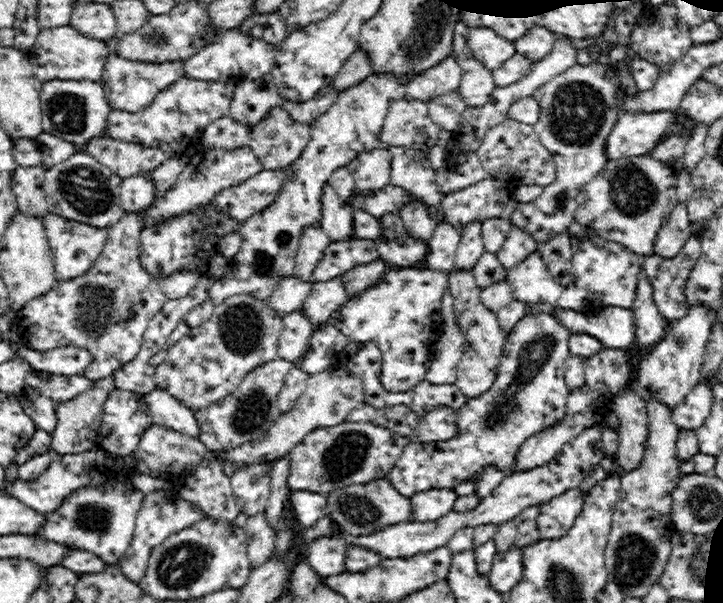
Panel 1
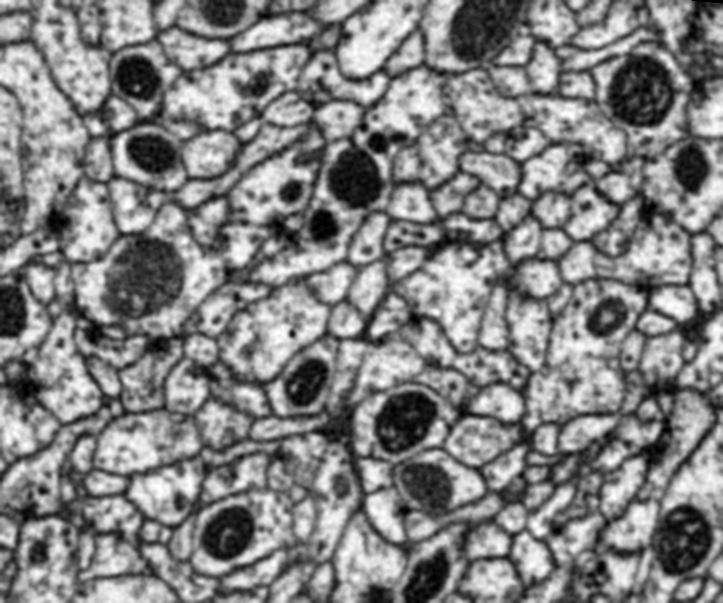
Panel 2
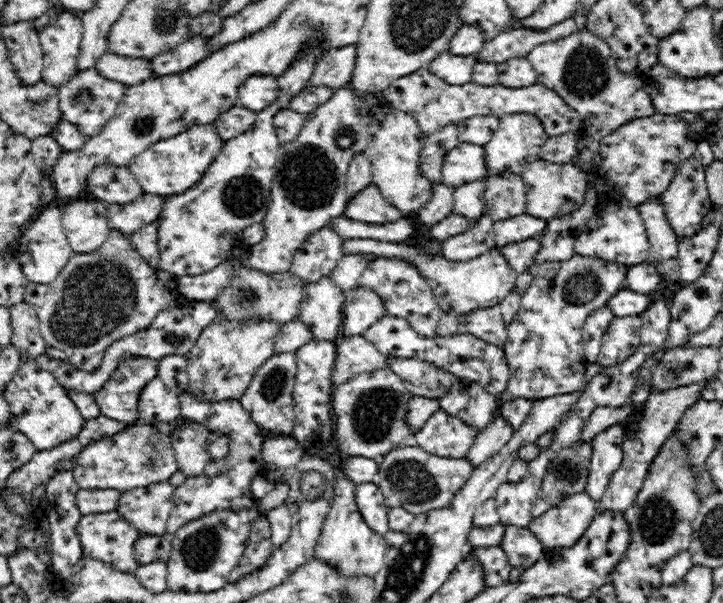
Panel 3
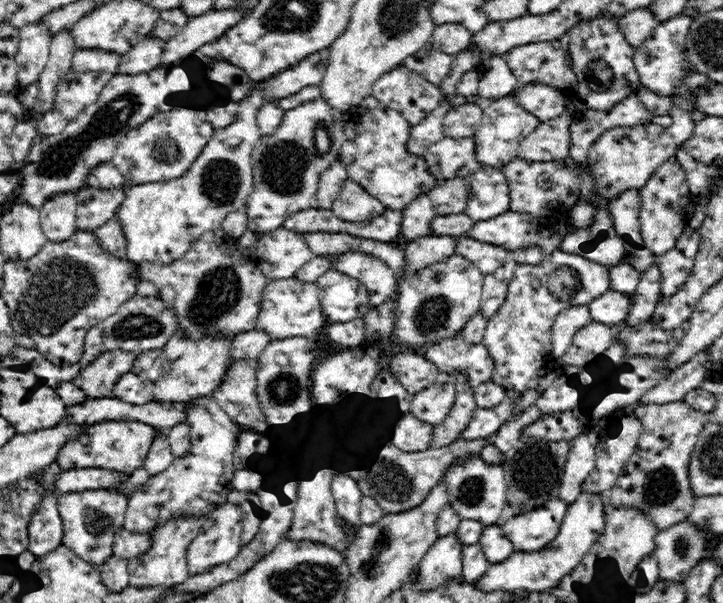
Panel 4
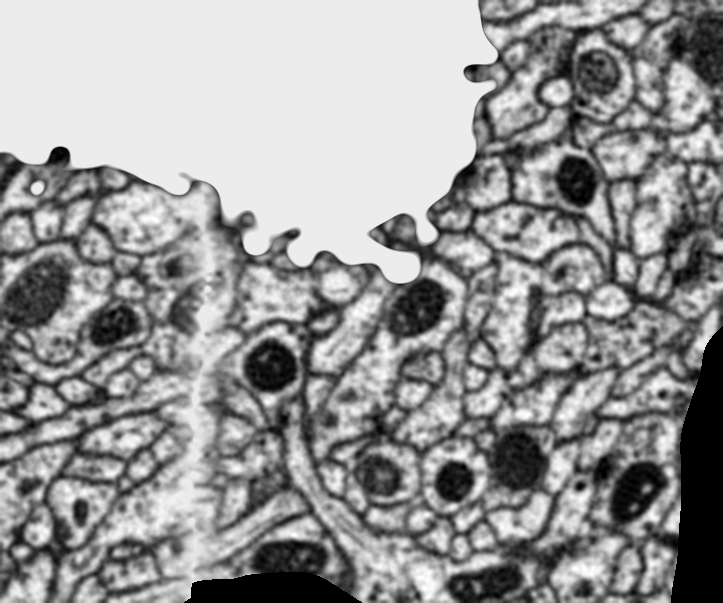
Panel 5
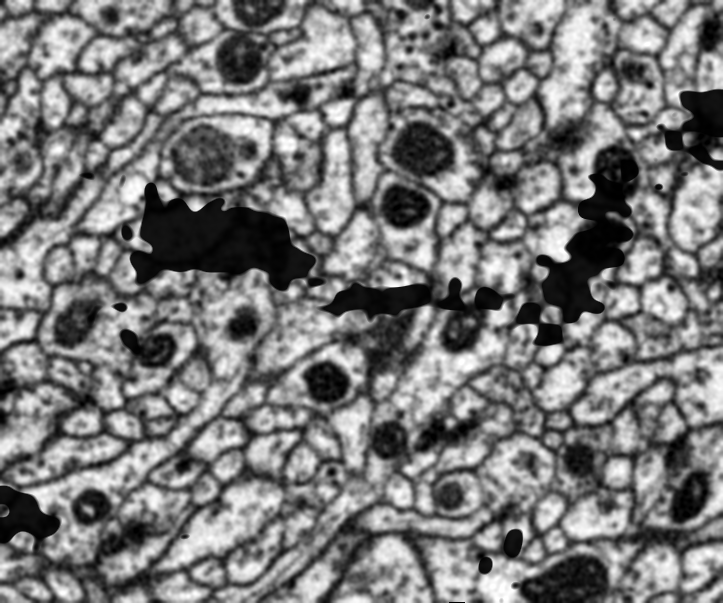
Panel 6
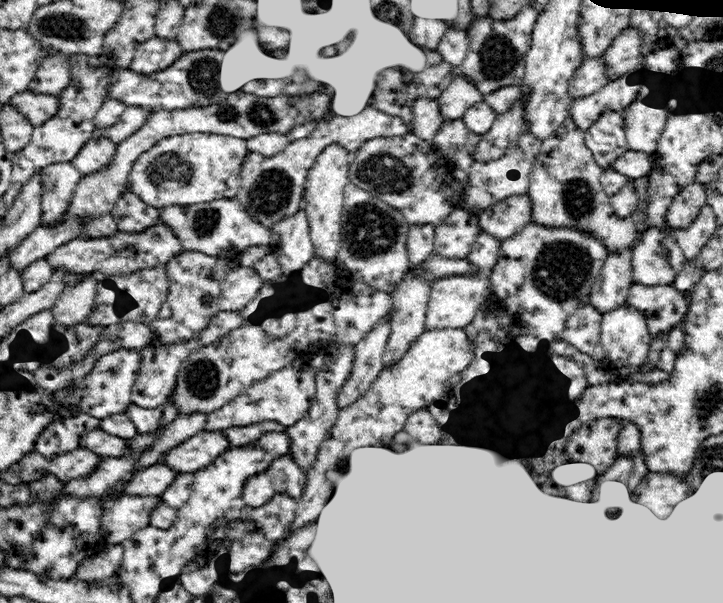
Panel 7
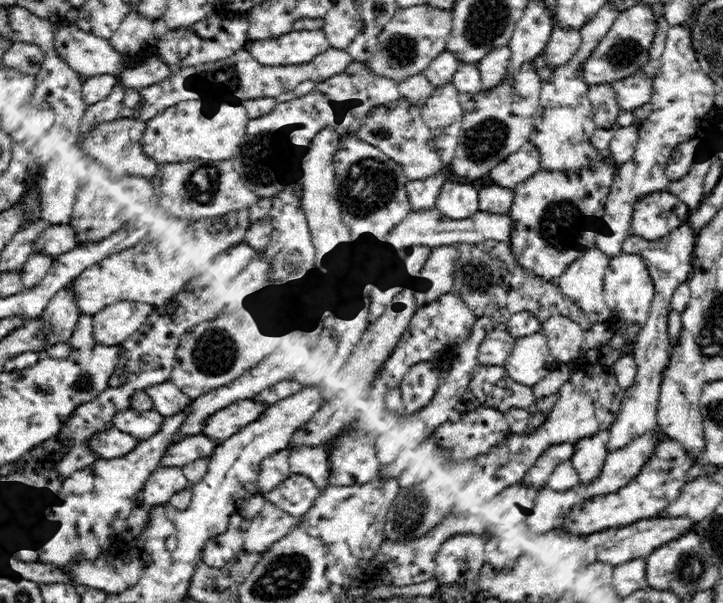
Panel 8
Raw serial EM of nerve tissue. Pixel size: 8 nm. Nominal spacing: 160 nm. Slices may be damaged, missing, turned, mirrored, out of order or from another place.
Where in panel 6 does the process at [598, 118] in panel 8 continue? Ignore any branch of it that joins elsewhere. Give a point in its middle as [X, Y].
[640, 99]

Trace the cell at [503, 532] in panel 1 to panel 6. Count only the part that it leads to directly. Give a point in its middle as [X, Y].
[579, 463]

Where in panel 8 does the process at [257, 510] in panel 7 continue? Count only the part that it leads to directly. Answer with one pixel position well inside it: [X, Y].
[295, 495]

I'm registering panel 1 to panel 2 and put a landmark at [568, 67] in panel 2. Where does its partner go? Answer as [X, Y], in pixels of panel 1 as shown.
[507, 91]

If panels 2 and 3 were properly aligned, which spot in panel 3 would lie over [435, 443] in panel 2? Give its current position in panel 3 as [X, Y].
[401, 439]

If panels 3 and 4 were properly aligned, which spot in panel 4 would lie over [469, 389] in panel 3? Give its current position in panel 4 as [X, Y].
[435, 387]

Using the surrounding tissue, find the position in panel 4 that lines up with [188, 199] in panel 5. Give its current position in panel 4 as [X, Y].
[192, 200]

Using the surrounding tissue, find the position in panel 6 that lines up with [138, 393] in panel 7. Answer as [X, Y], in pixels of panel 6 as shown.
[188, 375]

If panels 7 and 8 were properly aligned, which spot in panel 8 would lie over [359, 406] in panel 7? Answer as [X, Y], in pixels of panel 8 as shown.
[355, 371]

